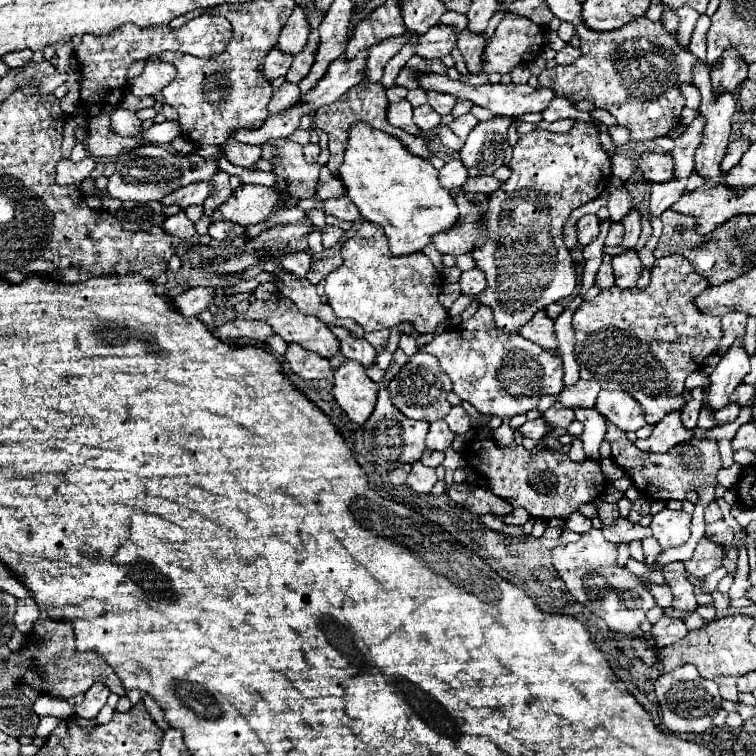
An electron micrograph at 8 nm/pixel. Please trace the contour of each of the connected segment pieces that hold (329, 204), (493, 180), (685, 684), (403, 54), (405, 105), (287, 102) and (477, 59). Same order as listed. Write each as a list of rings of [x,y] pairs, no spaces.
[[[343,195],[339,199],[327,199],[327,201],[321,201],[323,205],[323,211],[337,217],[337,219],[343,219],[343,221],[357,221],[359,219],[359,209],[355,209],[355,203]]]
[[[477,177],[477,179],[467,179],[461,189],[467,193],[485,193],[491,195],[495,189],[499,189],[501,181],[497,177]]]
[[[683,665],[683,667],[673,669],[671,673],[659,675],[655,681],[655,695],[661,705],[661,713],[663,713],[661,721],[671,733],[705,733],[705,731],[709,731],[713,727],[713,717],[717,715],[717,711],[723,705],[723,699],[719,695],[719,687],[715,685],[715,681],[703,679],[693,665]]]
[[[411,35],[409,37],[409,41],[407,41],[407,45],[403,45],[403,49],[385,65],[383,77],[381,79],[381,84],[385,89],[389,89],[391,85],[395,85],[395,77],[399,75],[399,71],[403,69],[403,65],[409,61],[409,57],[411,55],[415,55],[415,41],[419,39],[419,35]]]
[[[399,101],[399,103],[391,103],[387,109],[387,119],[391,125],[401,127],[403,131],[411,133],[411,135],[419,135],[421,129],[415,125],[413,121],[413,107],[409,101]]]
[[[285,81],[279,89],[273,91],[271,103],[269,103],[269,113],[279,113],[291,107],[299,99],[299,85]]]
[[[463,31],[457,39],[457,47],[467,63],[467,71],[469,75],[481,75],[481,53],[485,47],[485,39],[483,35],[473,35],[469,31]]]

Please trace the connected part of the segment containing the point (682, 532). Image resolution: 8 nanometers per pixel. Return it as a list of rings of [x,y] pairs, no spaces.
[[[663,509],[652,517],[650,528],[663,550],[681,547],[687,541],[687,521],[691,521],[691,515],[685,511]]]

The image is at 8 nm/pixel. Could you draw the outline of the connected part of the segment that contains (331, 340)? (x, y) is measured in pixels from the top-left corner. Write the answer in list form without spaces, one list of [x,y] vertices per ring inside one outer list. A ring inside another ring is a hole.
[[[271,295],[267,301],[253,301],[251,307],[245,313],[235,313],[241,319],[257,319],[257,321],[265,321],[273,327],[273,331],[283,337],[287,343],[297,343],[305,349],[311,349],[315,353],[319,353],[325,359],[333,359],[339,353],[339,341],[335,341],[335,335],[331,333],[331,329],[327,325],[323,325],[321,321],[317,321],[315,317],[303,315],[297,305],[283,295]]]

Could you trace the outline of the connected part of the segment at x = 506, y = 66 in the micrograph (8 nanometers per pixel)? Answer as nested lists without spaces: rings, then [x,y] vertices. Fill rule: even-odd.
[[[507,13],[485,47],[485,73],[509,73],[517,65],[533,61],[543,49],[543,29],[531,19]]]

